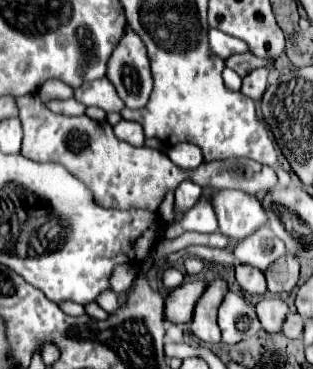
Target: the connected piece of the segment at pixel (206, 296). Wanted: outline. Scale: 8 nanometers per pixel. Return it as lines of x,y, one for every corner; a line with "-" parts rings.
217,279
217,281
209,283
207,291
203,293
203,299
199,299
199,303
195,305
191,331
205,343
221,341
221,331
217,325
217,309
221,305
225,293
227,293
227,283

